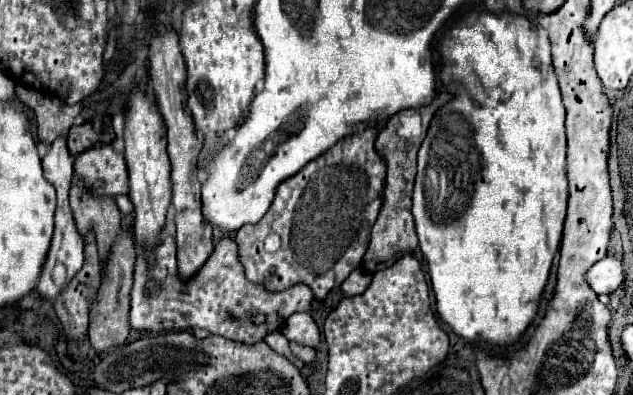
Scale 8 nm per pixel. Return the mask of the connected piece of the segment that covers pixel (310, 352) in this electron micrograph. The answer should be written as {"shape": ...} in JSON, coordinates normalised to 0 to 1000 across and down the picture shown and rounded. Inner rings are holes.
{"shape":[[[460,866],[460,886],[463,886],[463,896],[469,901],[469,906],[476,906],[479,916],[494,916],[498,911],[498,901],[501,901],[501,886],[498,881],[491,881],[491,876],[479,876],[479,871],[469,871],[469,866]]]}

